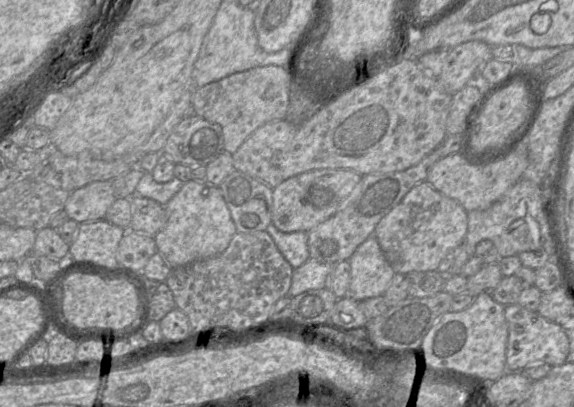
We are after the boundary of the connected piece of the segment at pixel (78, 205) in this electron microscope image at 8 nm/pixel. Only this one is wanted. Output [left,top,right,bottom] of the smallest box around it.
[64,181,116,224]

